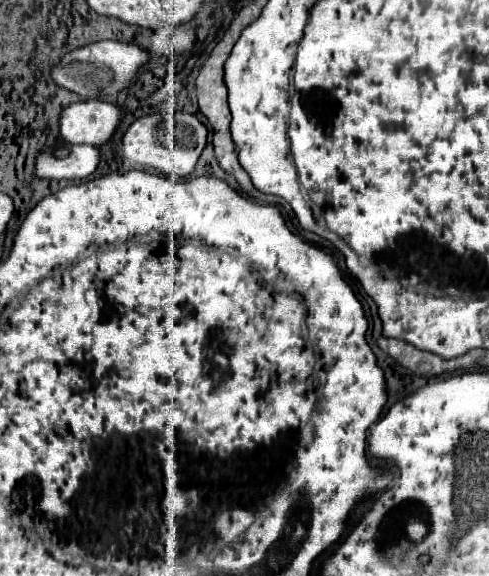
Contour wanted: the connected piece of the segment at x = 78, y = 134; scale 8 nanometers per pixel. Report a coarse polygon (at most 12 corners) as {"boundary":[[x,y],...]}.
{"boundary":[[101,99],[61,113],[67,143],[105,145],[125,109]]}

